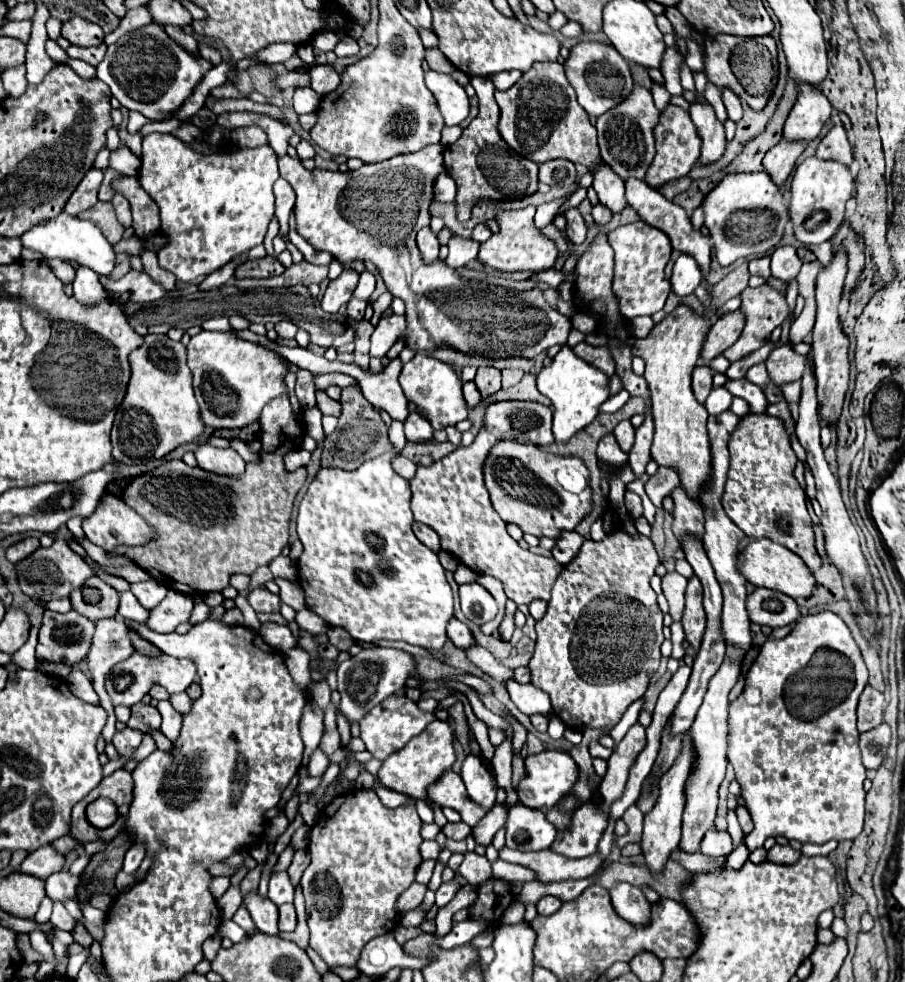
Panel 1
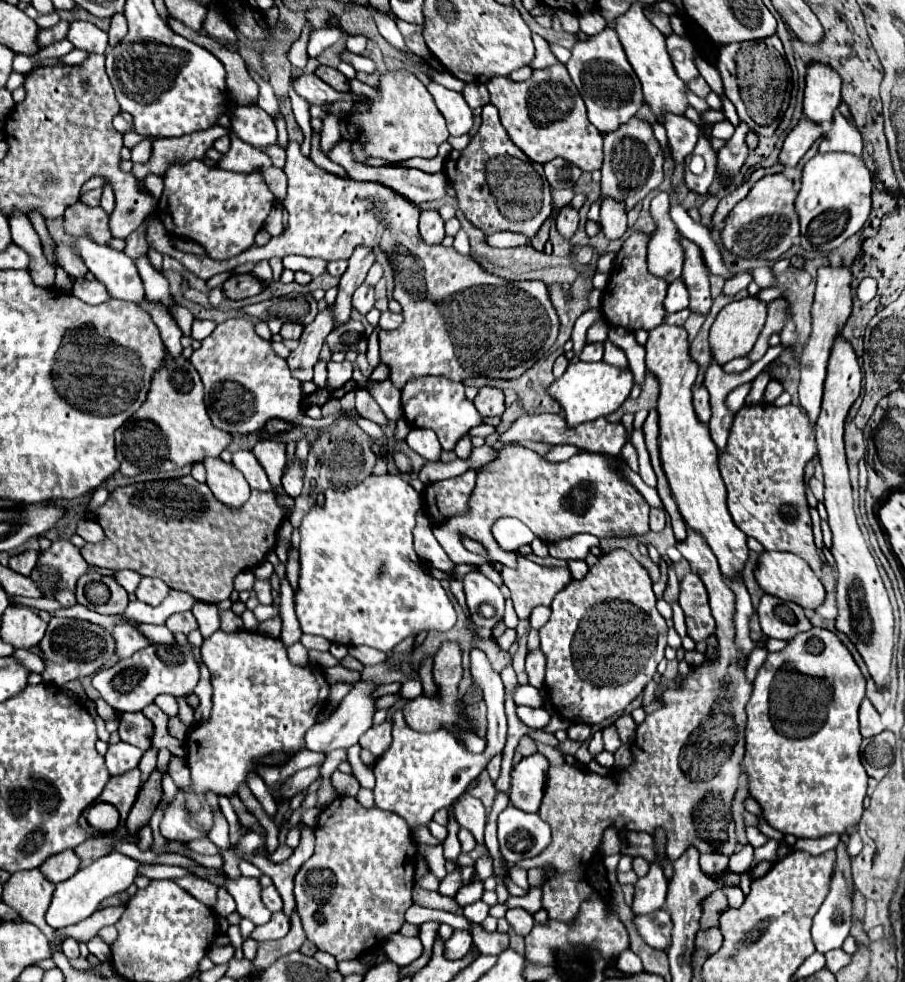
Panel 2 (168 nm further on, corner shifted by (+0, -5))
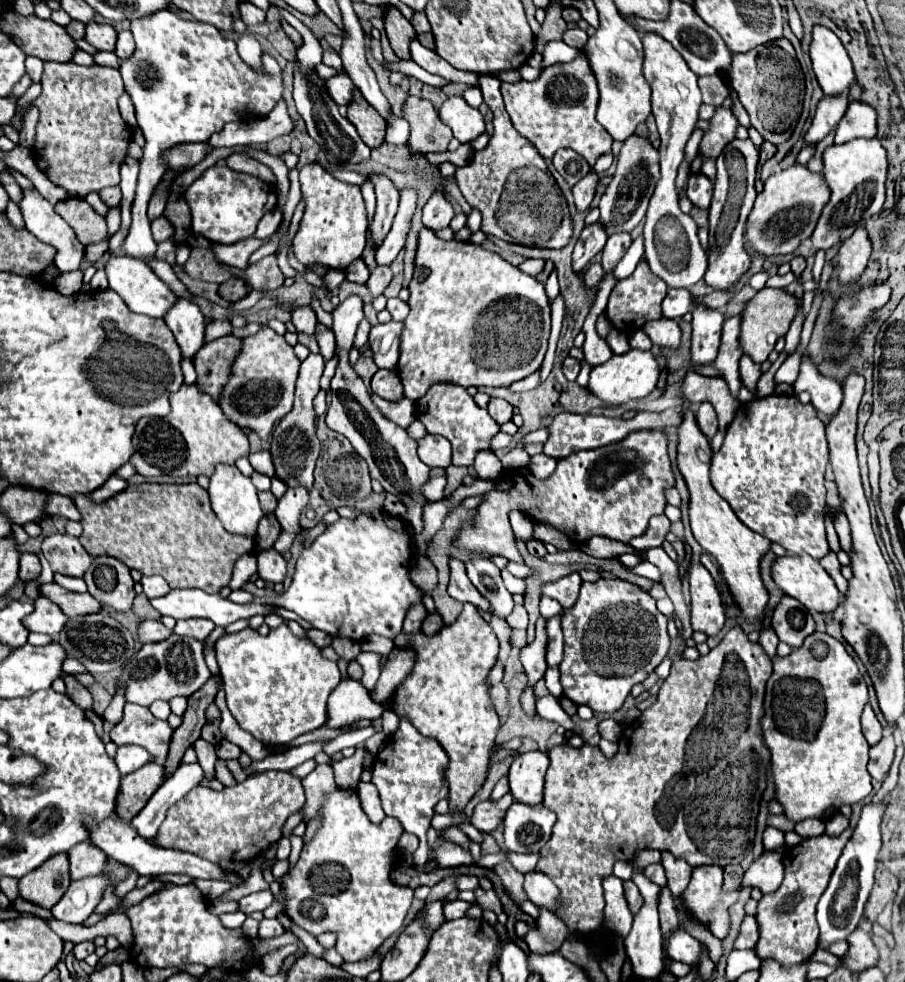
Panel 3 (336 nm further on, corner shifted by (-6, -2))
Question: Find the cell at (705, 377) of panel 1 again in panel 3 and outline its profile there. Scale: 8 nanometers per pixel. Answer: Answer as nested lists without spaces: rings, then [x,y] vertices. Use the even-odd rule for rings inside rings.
[[[701,402],[697,406],[697,424],[707,438],[713,438],[713,434],[717,432],[717,414],[711,402]]]

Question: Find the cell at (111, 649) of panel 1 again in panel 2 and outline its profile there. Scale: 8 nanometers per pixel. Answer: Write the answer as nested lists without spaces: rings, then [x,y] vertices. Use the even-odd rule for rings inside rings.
[[[117,625],[113,629],[113,637],[117,641],[117,655],[119,659],[131,657],[135,651],[141,651],[143,647],[149,645],[149,639],[133,625]]]

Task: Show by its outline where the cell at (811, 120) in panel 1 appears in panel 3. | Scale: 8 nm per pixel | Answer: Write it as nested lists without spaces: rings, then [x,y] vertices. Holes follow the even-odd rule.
[[[815,26],[809,54],[823,94],[847,94],[855,82],[855,74],[841,40],[831,30]]]

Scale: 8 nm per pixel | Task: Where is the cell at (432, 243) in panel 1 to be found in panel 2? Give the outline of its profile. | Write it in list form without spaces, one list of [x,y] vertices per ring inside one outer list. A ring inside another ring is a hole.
[[[421,209],[419,231],[421,231],[421,237],[429,245],[435,245],[435,243],[441,243],[443,241],[443,237],[445,237],[443,225],[445,225],[445,221],[441,219],[439,211],[435,211],[435,209]]]

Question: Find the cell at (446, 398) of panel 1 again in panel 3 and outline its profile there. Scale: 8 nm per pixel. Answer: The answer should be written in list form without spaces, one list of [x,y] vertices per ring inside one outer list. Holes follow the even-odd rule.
[[[437,382],[427,394],[415,402],[415,416],[423,422],[429,434],[445,436],[453,446],[453,464],[471,466],[479,450],[489,448],[489,440],[499,432],[499,424],[493,422],[485,408],[479,408],[463,386],[451,382]]]

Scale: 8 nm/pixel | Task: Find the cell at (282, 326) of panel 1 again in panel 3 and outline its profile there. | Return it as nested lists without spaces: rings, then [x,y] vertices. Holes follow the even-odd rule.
[[[301,306],[291,312],[291,322],[295,324],[299,334],[315,334],[317,326],[317,316],[311,306]]]

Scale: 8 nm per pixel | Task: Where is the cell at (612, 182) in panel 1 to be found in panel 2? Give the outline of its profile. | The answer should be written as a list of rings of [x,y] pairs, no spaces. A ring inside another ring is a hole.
[[[603,201],[601,217],[603,217],[603,233],[609,241],[619,239],[627,231],[627,213],[623,213],[623,209],[615,205],[615,201]]]

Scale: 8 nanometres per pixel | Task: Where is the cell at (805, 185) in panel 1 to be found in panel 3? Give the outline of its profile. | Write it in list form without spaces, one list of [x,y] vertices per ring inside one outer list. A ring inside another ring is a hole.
[[[877,138],[873,140],[851,140],[839,146],[829,146],[823,152],[823,182],[831,190],[831,198],[821,212],[821,218],[811,236],[815,250],[827,250],[835,244],[841,244],[859,222],[869,220],[879,214],[885,202],[885,176],[887,176],[887,154]]]

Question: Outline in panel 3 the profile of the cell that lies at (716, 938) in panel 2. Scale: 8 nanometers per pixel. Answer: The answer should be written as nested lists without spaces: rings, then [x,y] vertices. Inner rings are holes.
[[[745,916],[741,930],[735,938],[735,948],[753,948],[757,944],[759,932],[757,932],[757,920],[753,916]]]

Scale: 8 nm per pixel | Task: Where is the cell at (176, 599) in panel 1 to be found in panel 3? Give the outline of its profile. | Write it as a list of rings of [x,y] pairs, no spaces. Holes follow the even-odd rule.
[[[191,618],[191,620],[177,620],[173,632],[175,634],[181,634],[181,636],[191,636],[191,638],[197,638],[197,640],[205,640],[211,632],[213,632],[213,622],[209,620],[197,620],[197,618]]]

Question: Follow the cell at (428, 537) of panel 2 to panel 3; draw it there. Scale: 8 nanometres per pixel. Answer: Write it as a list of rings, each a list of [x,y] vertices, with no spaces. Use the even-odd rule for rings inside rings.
[[[449,556],[449,570],[451,570],[451,582],[449,582],[449,596],[453,596],[459,602],[473,602],[477,608],[489,612],[489,602],[479,594],[479,590],[473,590],[473,584],[469,582],[465,574],[465,564],[453,556]]]

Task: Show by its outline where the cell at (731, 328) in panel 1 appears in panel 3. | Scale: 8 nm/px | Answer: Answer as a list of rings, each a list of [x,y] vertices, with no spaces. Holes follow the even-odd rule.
[[[763,288],[759,290],[743,308],[741,312],[741,350],[747,354],[753,362],[765,362],[771,346],[767,344],[767,334],[773,332],[777,336],[785,336],[789,330],[789,324],[797,312],[797,298],[787,294],[785,290],[775,290],[775,288]]]

